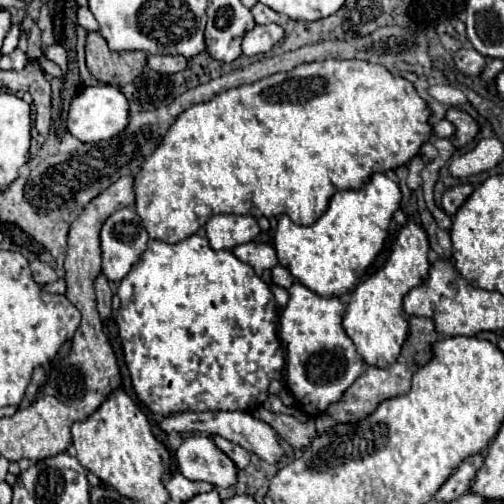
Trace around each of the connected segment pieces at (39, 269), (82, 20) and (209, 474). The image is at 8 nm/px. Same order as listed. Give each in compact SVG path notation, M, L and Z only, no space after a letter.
M31 261L29 265L31 265L31 271L33 271L33 279L35 279L37 283L41 283L41 285L47 285L47 283L53 283L53 281L59 279L57 273L55 273L55 269L49 267L49 265L43 263L43 261Z
M79 7L77 25L81 25L87 31L99 31L99 23L97 23L97 19L93 17L93 13L87 7Z
M187 437L175 451L175 457L187 479L207 481L215 487L233 487L237 483L239 469L211 437Z

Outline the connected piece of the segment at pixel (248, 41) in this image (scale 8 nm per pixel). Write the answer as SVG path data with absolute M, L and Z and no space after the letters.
M267 23L267 25L255 25L253 31L249 31L243 39L243 53L245 55L257 55L257 53L267 53L273 49L273 45L283 37L283 27L277 23Z

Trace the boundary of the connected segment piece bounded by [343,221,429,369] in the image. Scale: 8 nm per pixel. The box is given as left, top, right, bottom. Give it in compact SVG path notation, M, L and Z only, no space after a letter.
M409 221L401 227L399 237L395 239L395 247L385 263L374 274L362 280L355 291L350 293L347 313L343 318L345 333L357 347L357 353L363 357L367 365L387 369L401 353L401 345L409 335L409 317L403 311L403 297L429 279L429 241L425 231Z

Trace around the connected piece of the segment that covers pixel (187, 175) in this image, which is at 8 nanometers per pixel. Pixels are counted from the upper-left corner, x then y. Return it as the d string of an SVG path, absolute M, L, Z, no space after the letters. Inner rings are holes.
M327 59L327 61L313 61L313 63L303 63L291 69L289 73L277 73L271 77L265 77L257 83L229 89L217 97L213 97L209 103L197 103L183 111L177 121L171 125L167 131L165 139L153 151L153 155L143 163L141 171L135 175L135 211L141 215L145 229L151 239L165 241L165 243L179 243L181 239L187 239L197 233L199 227L207 223L211 215L219 213L233 213L233 215L253 215L253 217L277 217L277 215L289 215L295 223L299 225L313 225L329 207L329 199L343 189L361 189L365 183L371 179L373 173L385 173L385 171L395 171L399 167L407 167L411 159L415 159L421 151L421 145L427 143L433 135L433 127L429 125L429 105L425 99L421 99L413 87L411 81L403 77L391 75L385 67L369 63L369 61L337 61L337 59ZM199 207L205 207L207 213L199 215Z

